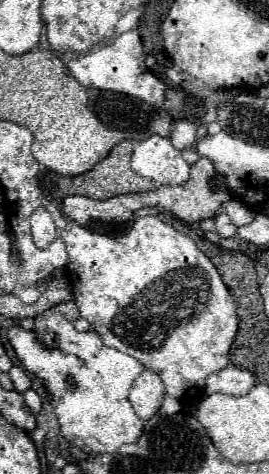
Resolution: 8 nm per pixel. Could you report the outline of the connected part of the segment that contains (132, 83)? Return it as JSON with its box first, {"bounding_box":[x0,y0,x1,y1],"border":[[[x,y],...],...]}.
{"bounding_box":[68,28,166,104],"border":[[[138,28],[118,34],[114,42],[104,44],[100,50],[92,50],[74,58],[68,70],[82,86],[136,96],[148,104],[162,104],[162,96],[166,90],[166,84],[158,80],[150,70],[144,72],[144,52],[142,52],[142,40]]]}

